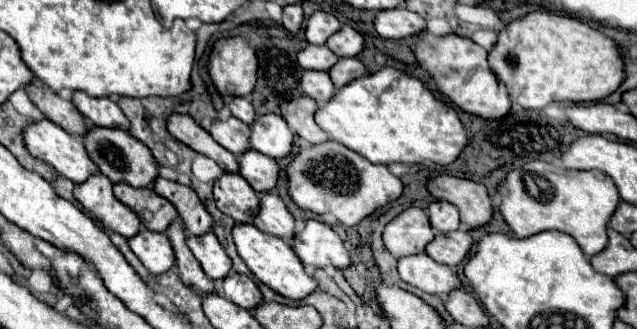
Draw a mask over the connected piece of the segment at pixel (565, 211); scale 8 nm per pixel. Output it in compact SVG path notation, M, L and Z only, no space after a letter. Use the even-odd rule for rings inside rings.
M531 161L525 169L515 169L507 173L503 187L509 195L503 197L499 211L507 225L515 231L519 239L531 237L541 231L563 231L569 233L587 257L601 253L607 247L607 223L621 203L621 195L603 171L571 171L565 169L557 173L547 163ZM523 173L525 173L525 191L523 191Z

